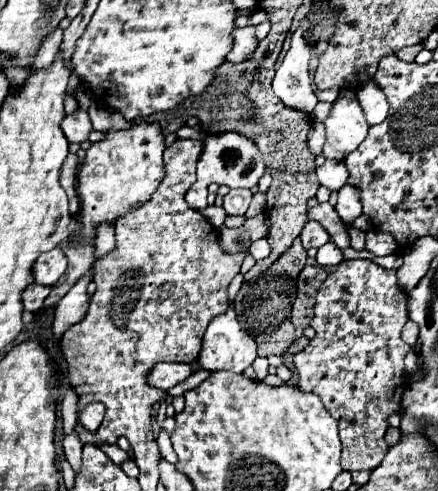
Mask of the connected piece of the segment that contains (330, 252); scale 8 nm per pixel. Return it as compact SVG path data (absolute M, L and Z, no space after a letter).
M330 241L328 245L324 245L322 249L318 249L318 255L316 255L316 261L318 265L322 267L334 267L342 261L342 251Z

